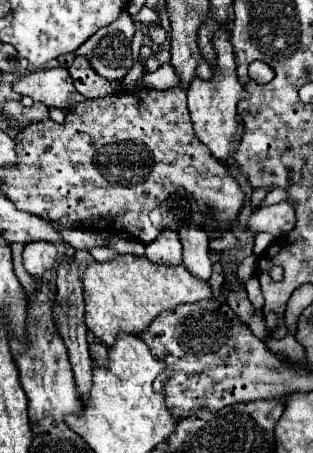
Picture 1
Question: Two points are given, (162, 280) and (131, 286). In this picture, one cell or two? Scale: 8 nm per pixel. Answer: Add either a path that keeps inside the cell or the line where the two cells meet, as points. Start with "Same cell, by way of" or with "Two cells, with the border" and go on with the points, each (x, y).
Same cell, by way of (148, 290)

